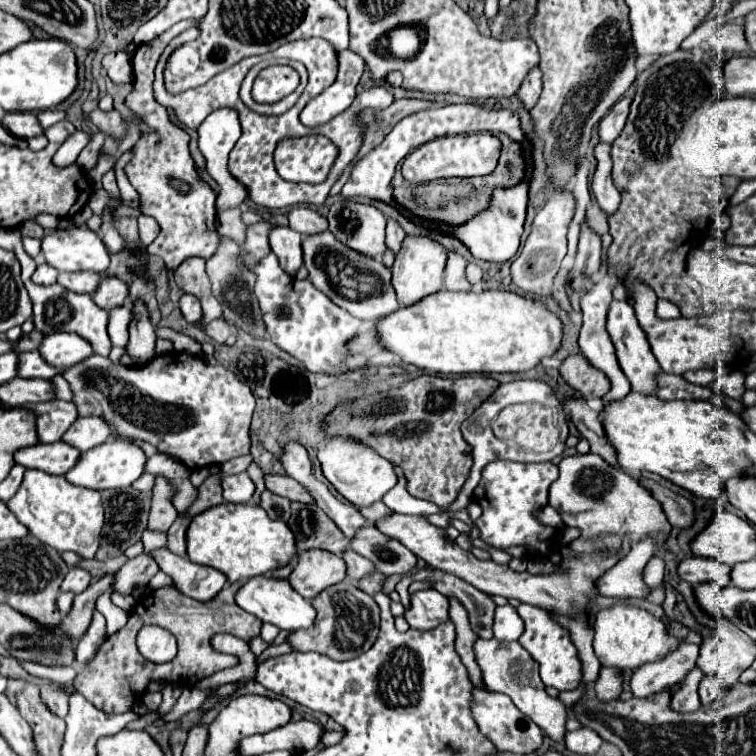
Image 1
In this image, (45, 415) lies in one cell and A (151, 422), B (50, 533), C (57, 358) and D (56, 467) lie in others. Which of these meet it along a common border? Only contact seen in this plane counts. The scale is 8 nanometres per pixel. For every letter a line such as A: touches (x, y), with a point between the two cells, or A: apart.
A: touches (76, 408)
B: apart
C: apart
D: touches (51, 442)

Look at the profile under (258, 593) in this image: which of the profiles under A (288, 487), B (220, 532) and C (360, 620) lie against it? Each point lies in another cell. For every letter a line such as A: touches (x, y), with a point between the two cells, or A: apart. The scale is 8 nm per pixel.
A: apart
B: touches (254, 576)
C: touches (313, 621)

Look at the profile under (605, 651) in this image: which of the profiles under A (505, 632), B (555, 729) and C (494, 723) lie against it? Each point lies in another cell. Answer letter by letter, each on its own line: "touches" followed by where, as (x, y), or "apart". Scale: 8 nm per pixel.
A: apart
B: apart
C: apart

